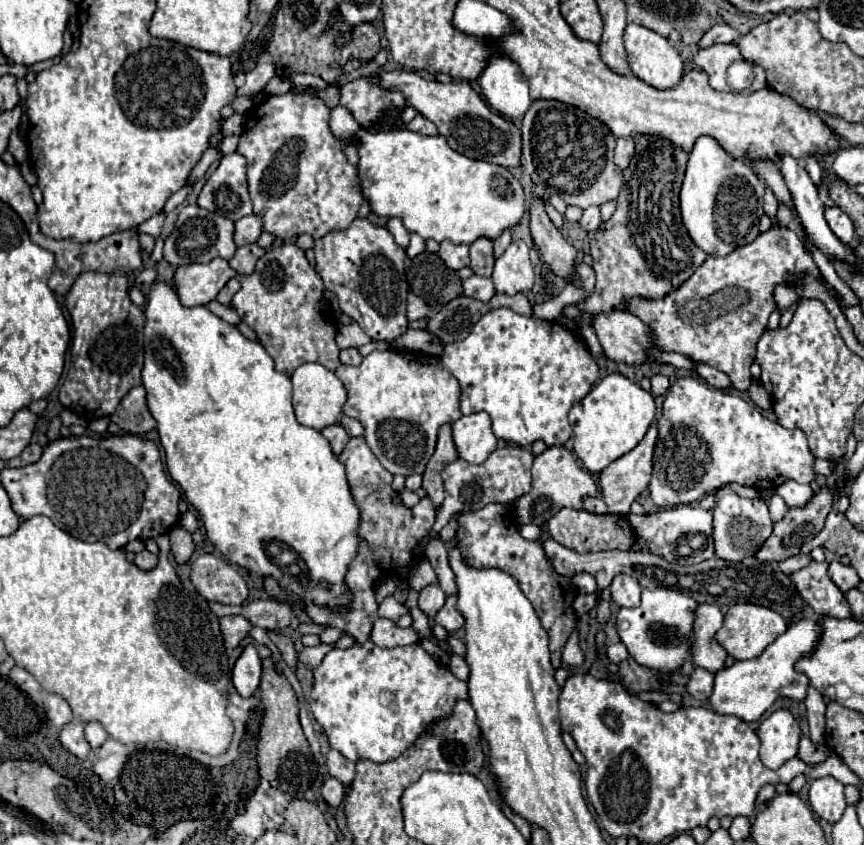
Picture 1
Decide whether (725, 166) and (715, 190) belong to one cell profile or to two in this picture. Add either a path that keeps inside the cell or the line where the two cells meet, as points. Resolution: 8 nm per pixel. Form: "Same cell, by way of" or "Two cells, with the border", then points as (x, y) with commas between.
Same cell, by way of (717, 178)

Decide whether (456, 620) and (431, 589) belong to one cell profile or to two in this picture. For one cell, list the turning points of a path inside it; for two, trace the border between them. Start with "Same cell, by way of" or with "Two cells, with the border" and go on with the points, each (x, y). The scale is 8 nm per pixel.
Two cells, with the border (432, 623), (438, 610), (446, 603), (447, 597)

